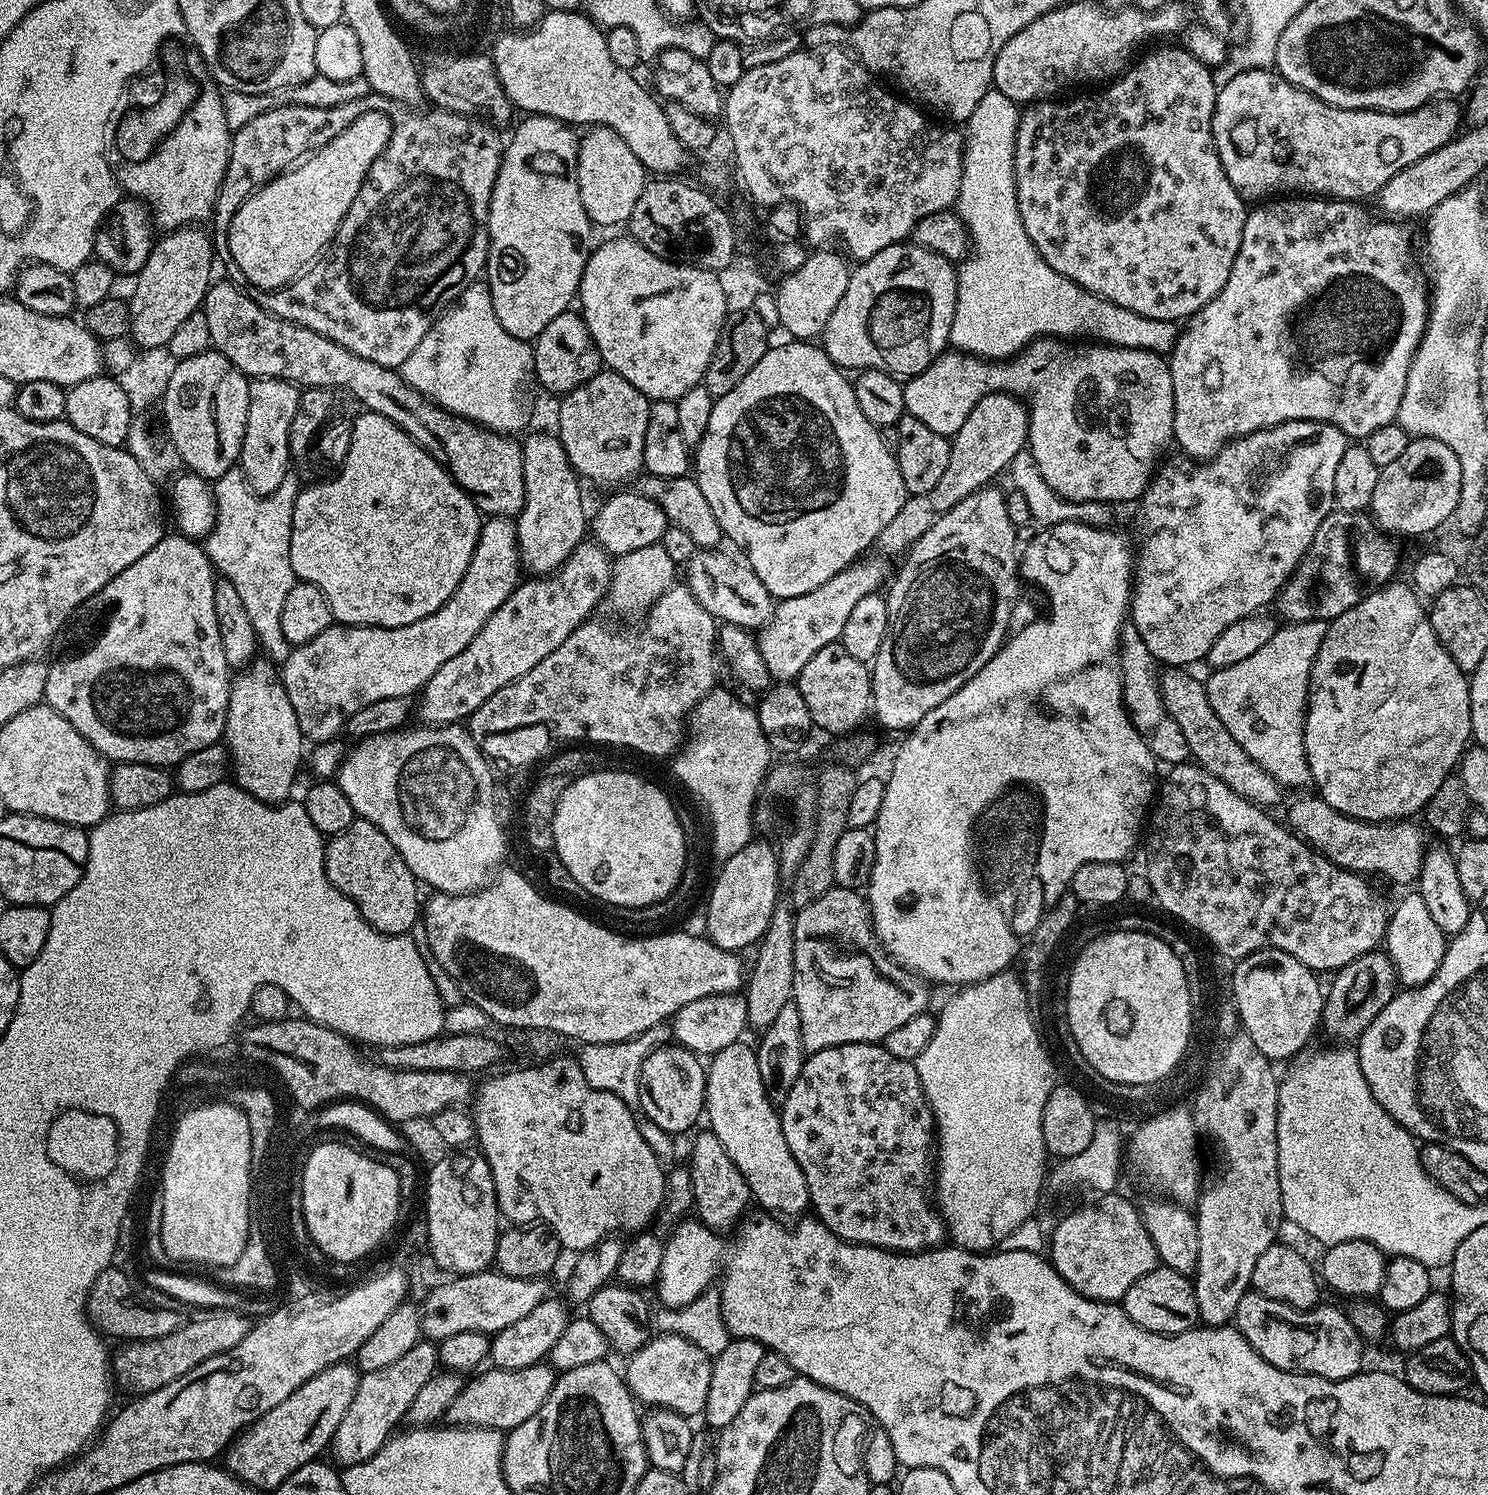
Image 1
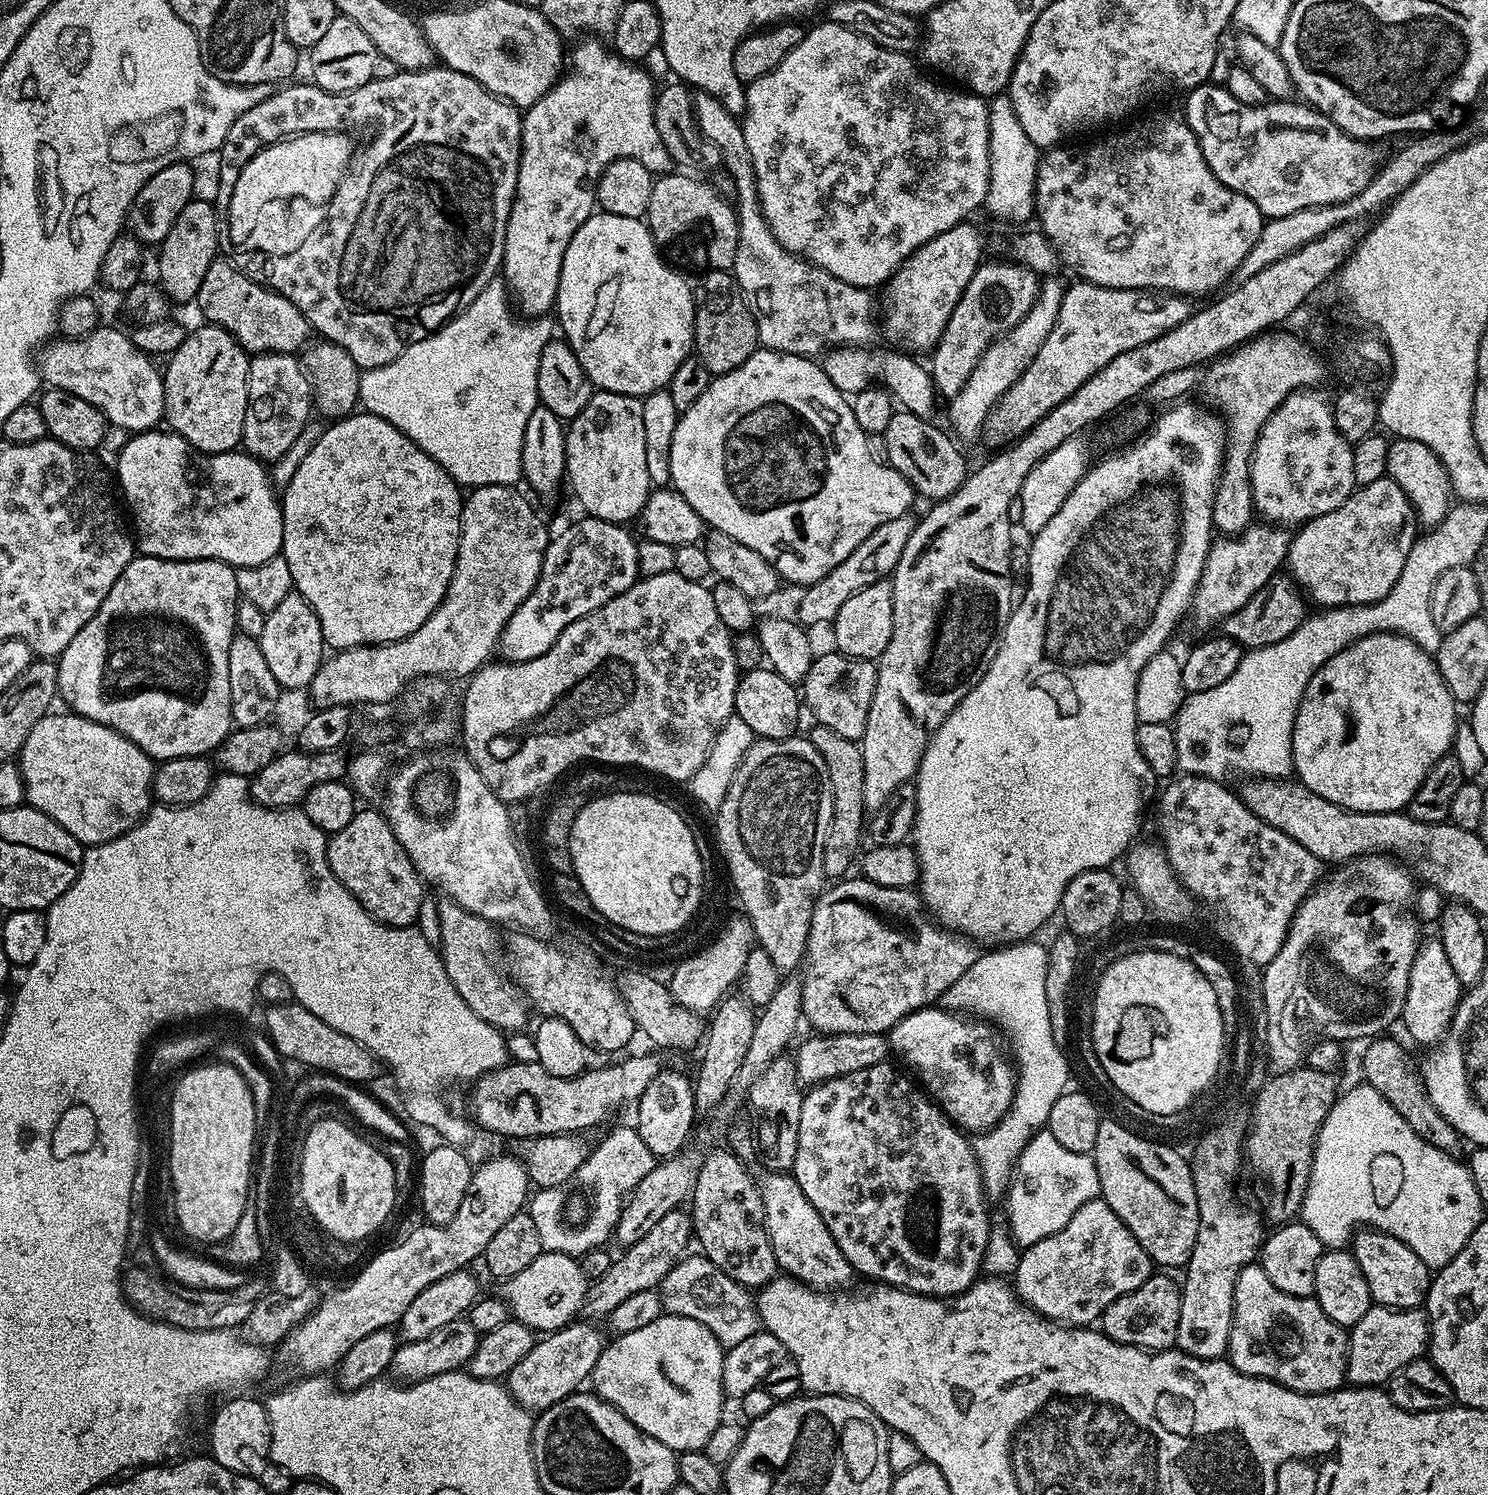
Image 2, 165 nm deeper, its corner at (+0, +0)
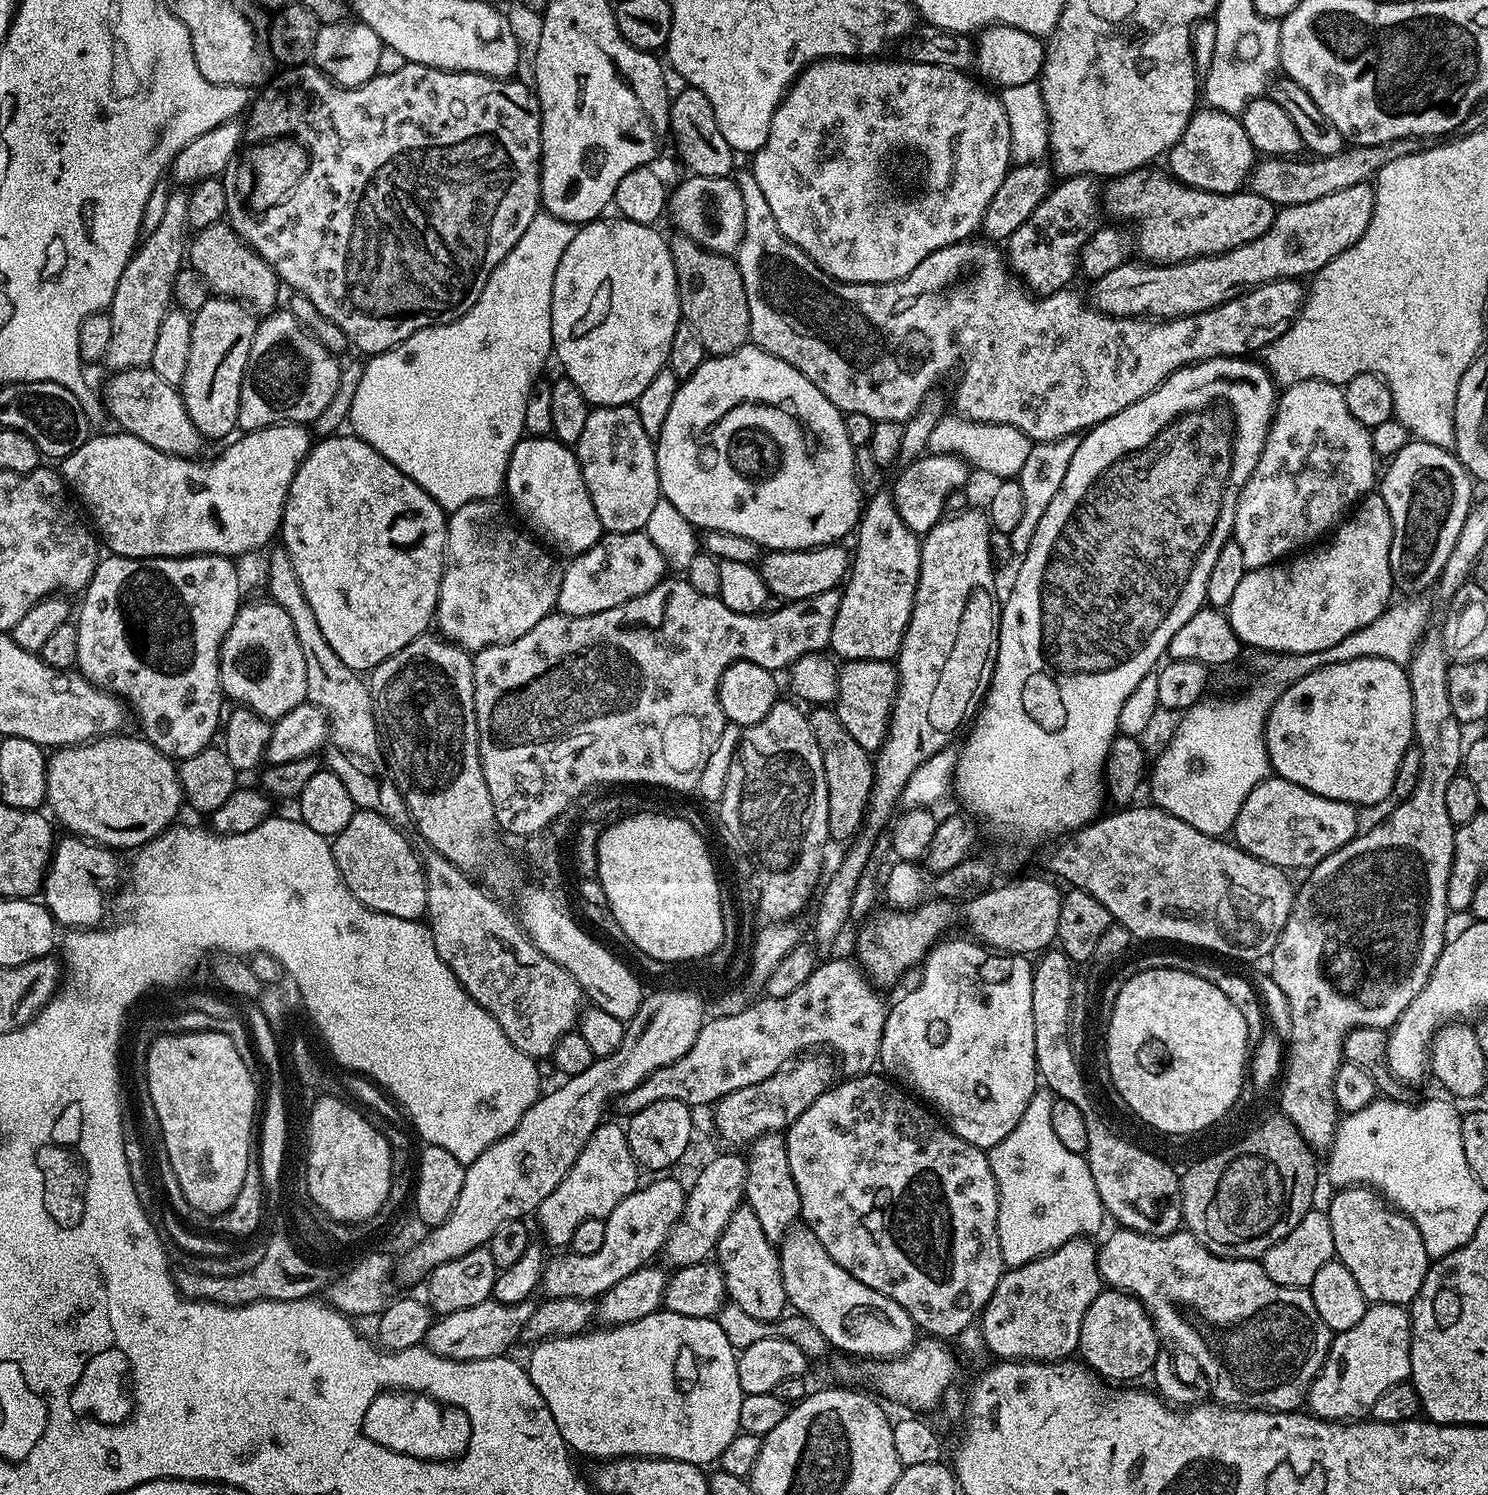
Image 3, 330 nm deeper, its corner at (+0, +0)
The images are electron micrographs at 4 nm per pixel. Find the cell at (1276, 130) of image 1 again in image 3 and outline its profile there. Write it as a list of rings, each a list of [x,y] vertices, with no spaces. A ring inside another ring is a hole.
[[[1204,106],[1192,113],[1182,138],[1167,153],[1167,160],[1171,175],[1181,184],[1227,196],[1239,193],[1249,183],[1252,169],[1258,163],[1258,153],[1233,113]]]

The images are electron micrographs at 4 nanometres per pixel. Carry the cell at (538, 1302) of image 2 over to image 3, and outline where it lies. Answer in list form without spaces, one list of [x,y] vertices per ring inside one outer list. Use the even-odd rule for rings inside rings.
[[[664,1178],[653,1179],[656,1180],[653,1184],[637,1187],[629,1196],[617,1199],[614,1210],[604,1220],[606,1242],[602,1242],[602,1250],[585,1256],[556,1254],[545,1263],[542,1277],[545,1297],[596,1300],[610,1290],[610,1286],[622,1282],[626,1274],[634,1274],[634,1270],[644,1267],[655,1252],[657,1255],[663,1249],[670,1230],[680,1221],[686,1188],[676,1180],[660,1179]]]

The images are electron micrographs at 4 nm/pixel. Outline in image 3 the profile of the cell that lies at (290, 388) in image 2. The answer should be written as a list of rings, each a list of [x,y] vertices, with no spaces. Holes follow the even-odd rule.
[[[276,310],[265,315],[256,325],[254,342],[250,342],[238,406],[239,431],[253,432],[275,424],[311,425],[338,390],[342,364],[336,360],[337,353],[312,337],[292,312]]]

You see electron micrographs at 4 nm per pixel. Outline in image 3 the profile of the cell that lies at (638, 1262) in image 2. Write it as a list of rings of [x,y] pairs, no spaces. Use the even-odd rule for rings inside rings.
[[[716,1156],[696,1176],[692,1188],[687,1189],[680,1221],[670,1230],[662,1249],[662,1256],[672,1263],[673,1269],[691,1264],[703,1264],[716,1251],[718,1238],[726,1230],[730,1216],[745,1203],[744,1187],[748,1165],[745,1157]]]

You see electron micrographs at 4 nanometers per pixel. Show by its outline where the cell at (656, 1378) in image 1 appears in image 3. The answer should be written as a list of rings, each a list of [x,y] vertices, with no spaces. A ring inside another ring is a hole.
[[[661,1310],[646,1318],[638,1318],[633,1324],[604,1326],[597,1330],[581,1332],[578,1336],[553,1336],[550,1340],[542,1340],[531,1345],[526,1367],[530,1382],[542,1394],[542,1402],[550,1406],[550,1414],[554,1414],[554,1422],[558,1422],[558,1430],[565,1444],[573,1453],[581,1452],[584,1456],[600,1456],[601,1461],[625,1456],[656,1456],[659,1460],[677,1460],[708,1466],[708,1463],[719,1461],[720,1455],[736,1434],[740,1432],[740,1415],[745,1395],[738,1382],[737,1349],[732,1347],[730,1338],[722,1334],[722,1326],[716,1318],[686,1318],[682,1314],[674,1314]]]

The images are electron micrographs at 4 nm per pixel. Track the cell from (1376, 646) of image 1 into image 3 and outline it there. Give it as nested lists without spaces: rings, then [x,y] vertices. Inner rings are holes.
[[[1354,658],[1337,664],[1323,664],[1321,668],[1315,668],[1310,674],[1306,674],[1298,682],[1291,684],[1274,702],[1274,706],[1268,715],[1268,721],[1264,727],[1264,741],[1268,751],[1268,763],[1275,775],[1286,778],[1322,798],[1334,798],[1347,804],[1363,806],[1363,804],[1380,804],[1384,799],[1392,796],[1394,778],[1398,774],[1398,766],[1402,762],[1402,754],[1406,754],[1408,748],[1413,747],[1414,737],[1414,702],[1408,674],[1403,664],[1386,662],[1386,658]]]

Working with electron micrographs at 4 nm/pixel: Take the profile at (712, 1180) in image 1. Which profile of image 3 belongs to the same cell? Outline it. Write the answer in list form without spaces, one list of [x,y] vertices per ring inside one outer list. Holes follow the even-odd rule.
[[[746,1206],[734,1210],[730,1222],[726,1224],[726,1230],[722,1232],[722,1238],[718,1238],[714,1260],[724,1275],[726,1296],[731,1303],[742,1306],[746,1314],[767,1324],[785,1315],[789,1302],[786,1298],[786,1286],[782,1282],[780,1254],[763,1233],[754,1210]]]

